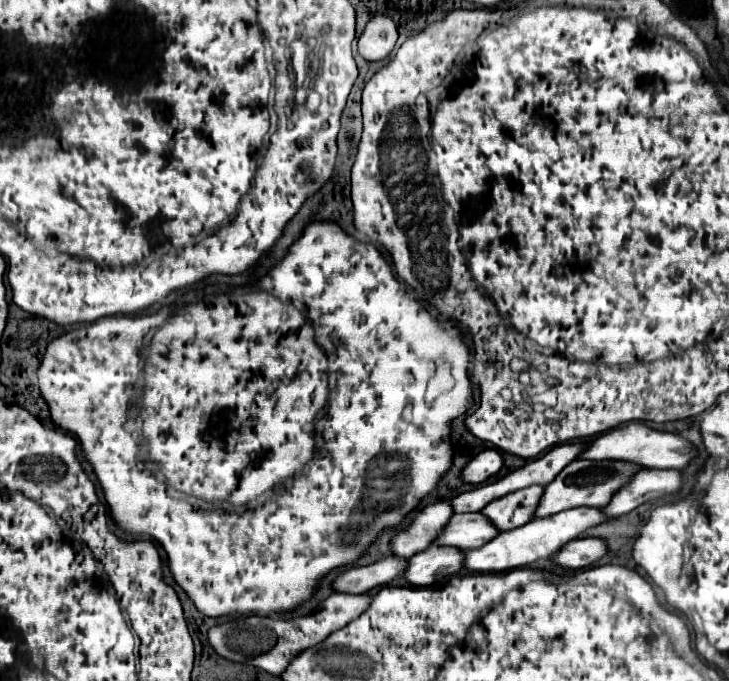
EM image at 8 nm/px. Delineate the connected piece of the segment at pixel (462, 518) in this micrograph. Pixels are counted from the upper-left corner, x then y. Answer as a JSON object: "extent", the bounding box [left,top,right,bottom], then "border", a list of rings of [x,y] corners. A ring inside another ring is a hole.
{"extent":[431,513,499,551],"border":[[[455,513],[431,545],[457,547],[461,551],[467,551],[481,547],[485,541],[491,541],[497,533],[499,531],[481,513]]]}

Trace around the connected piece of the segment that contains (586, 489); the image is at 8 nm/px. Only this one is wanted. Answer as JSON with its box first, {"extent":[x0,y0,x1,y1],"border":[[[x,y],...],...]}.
{"extent":[535,461,639,517],"border":[[[573,461],[549,485],[545,485],[545,493],[535,509],[535,517],[551,517],[577,507],[603,507],[635,471],[639,471],[639,467],[621,461]]]}

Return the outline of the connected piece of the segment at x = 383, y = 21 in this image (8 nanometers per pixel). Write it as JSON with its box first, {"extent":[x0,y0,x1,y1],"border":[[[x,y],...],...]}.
{"extent":[357,15,397,61],"border":[[[373,15],[357,39],[359,53],[369,61],[385,59],[397,41],[397,25],[389,15]]]}

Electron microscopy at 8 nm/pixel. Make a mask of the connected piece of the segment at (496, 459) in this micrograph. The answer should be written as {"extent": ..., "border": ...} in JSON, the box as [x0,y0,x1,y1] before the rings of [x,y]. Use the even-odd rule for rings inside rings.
{"extent":[461,449,503,485],"border":[[[485,449],[463,467],[461,481],[471,483],[471,485],[479,485],[485,479],[489,479],[491,475],[495,475],[501,469],[501,465],[503,465],[501,453],[497,449]]]}

